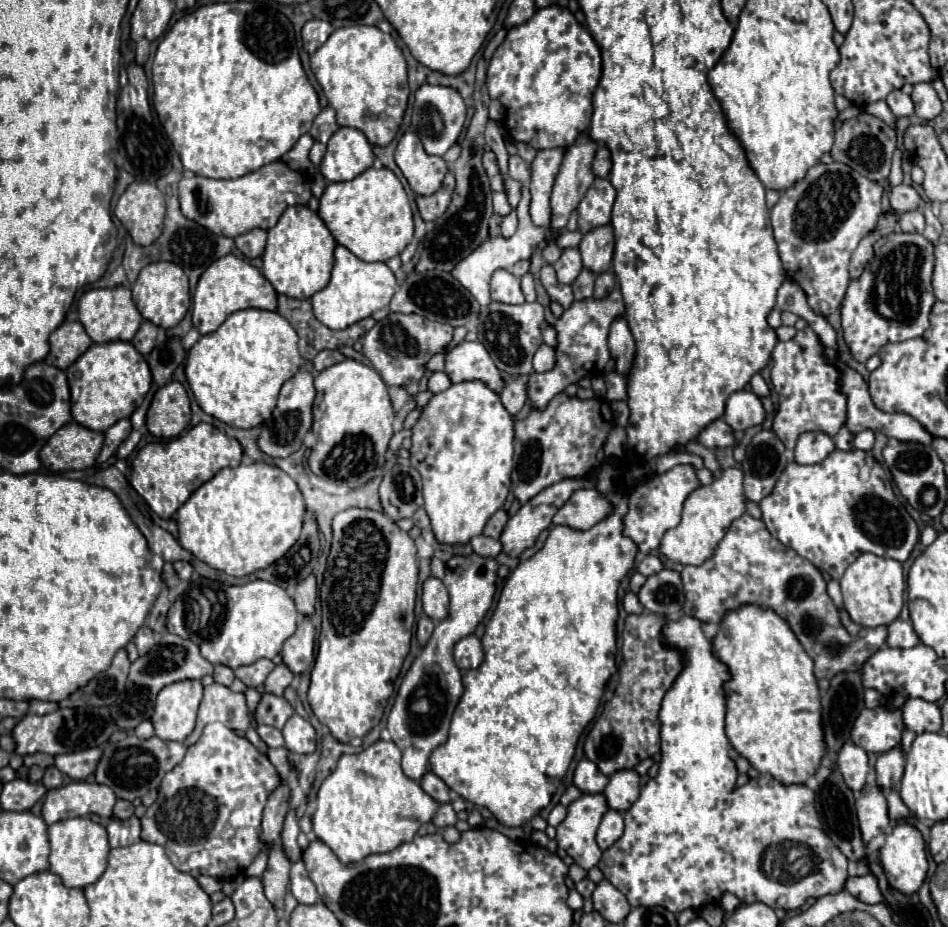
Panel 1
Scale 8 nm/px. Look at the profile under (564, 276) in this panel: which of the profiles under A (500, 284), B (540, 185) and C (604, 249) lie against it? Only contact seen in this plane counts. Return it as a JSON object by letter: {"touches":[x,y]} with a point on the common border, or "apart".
{"A":"apart","B":"apart","C":{"touches":[580,257]}}

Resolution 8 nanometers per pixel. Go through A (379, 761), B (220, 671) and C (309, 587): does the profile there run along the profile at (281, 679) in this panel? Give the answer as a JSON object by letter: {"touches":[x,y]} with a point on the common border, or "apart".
{"A":"apart","B":"apart","C":"apart"}

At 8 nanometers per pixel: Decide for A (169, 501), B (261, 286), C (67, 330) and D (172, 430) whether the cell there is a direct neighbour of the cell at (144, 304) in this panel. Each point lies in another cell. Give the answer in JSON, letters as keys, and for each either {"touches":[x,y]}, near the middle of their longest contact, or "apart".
{"A":"apart","B":{"touches":[190,302]},"C":"apart","D":"apart"}

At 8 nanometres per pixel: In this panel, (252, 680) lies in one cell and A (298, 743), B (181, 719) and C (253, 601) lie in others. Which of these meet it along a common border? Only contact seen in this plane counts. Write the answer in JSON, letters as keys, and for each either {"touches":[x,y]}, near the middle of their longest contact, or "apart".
{"A":"apart","B":"apart","C":{"touches":[253,662]}}

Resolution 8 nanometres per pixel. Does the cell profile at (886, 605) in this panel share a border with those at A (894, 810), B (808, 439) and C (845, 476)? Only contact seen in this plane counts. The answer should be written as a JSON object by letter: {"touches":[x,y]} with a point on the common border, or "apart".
{"A":"apart","B":"apart","C":{"touches":[873,554]}}

